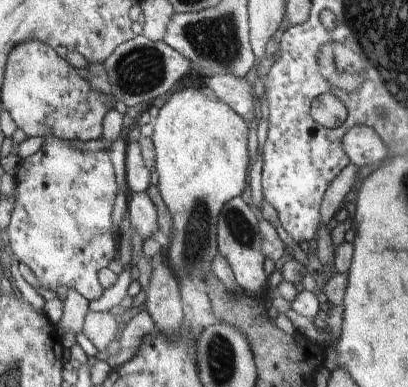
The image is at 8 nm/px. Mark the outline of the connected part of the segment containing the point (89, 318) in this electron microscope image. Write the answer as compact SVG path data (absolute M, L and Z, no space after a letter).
M89 311L84 318L83 332L90 343L96 347L100 356L108 352L108 346L119 337L118 324L110 312L92 313Z

